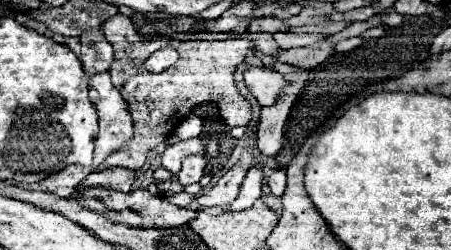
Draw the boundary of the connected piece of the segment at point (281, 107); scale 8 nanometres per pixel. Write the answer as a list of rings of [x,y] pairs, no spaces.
[[[287,77],[289,87],[283,91],[281,99],[273,107],[261,107],[259,117],[259,133],[257,133],[257,147],[263,157],[275,157],[283,147],[285,137],[285,121],[289,117],[289,109],[303,89],[307,77]]]

